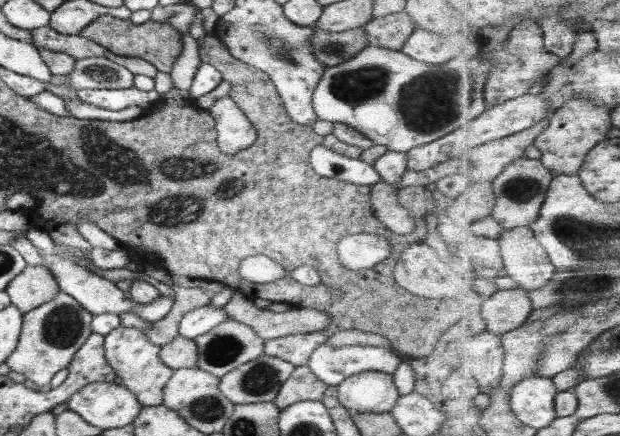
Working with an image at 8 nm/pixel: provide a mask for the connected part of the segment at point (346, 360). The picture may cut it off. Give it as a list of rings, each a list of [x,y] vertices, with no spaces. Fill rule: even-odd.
[[[323,343],[313,350],[307,365],[318,377],[318,380],[321,380],[328,386],[336,387],[340,385],[345,378],[366,370],[393,375],[397,371],[397,366],[401,361],[401,358],[388,347],[343,345],[342,347],[334,348]]]

